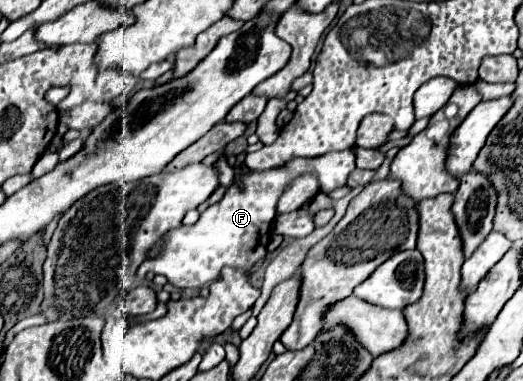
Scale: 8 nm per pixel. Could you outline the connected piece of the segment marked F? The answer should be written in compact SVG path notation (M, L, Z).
M355 149L349 151L331 151L315 159L295 159L283 169L271 171L249 171L243 173L245 189L241 191L235 183L227 189L225 197L207 207L201 213L199 221L191 227L181 225L167 233L167 245L161 257L153 261L143 261L137 269L137 277L143 279L149 271L155 275L167 277L173 287L179 289L201 289L215 281L223 267L241 267L251 269L257 261L261 261L267 253L267 243L271 237L271 221L277 215L277 201L285 191L285 185L303 173L315 173L321 183L321 191L329 193L337 187L343 187L349 173L355 169Z

